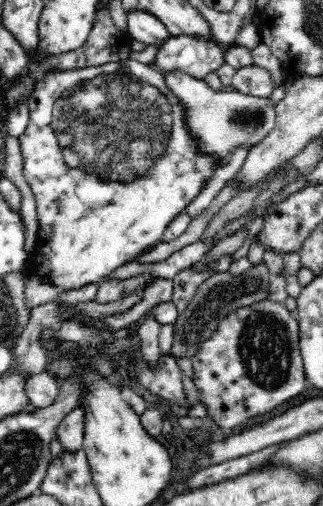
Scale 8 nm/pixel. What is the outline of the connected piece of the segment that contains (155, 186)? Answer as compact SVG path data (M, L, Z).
M135 59L124 62L109 62L100 66L80 66L76 70L54 72L48 74L44 80L36 84L36 90L28 98L29 121L24 133L19 136L22 156L24 158L24 175L28 185L36 198L38 218L37 252L30 252L28 267L22 272L23 276L38 274L40 278L56 288L64 290L77 289L85 284L99 281L111 270L128 262L133 262L134 257L147 252L156 244L161 243L165 229L172 220L186 211L190 203L195 200L213 178L219 166L217 158L212 153L202 151L200 141L192 135L188 127L188 115L184 103L178 100L176 93L168 87L162 71L158 65L146 65Z

